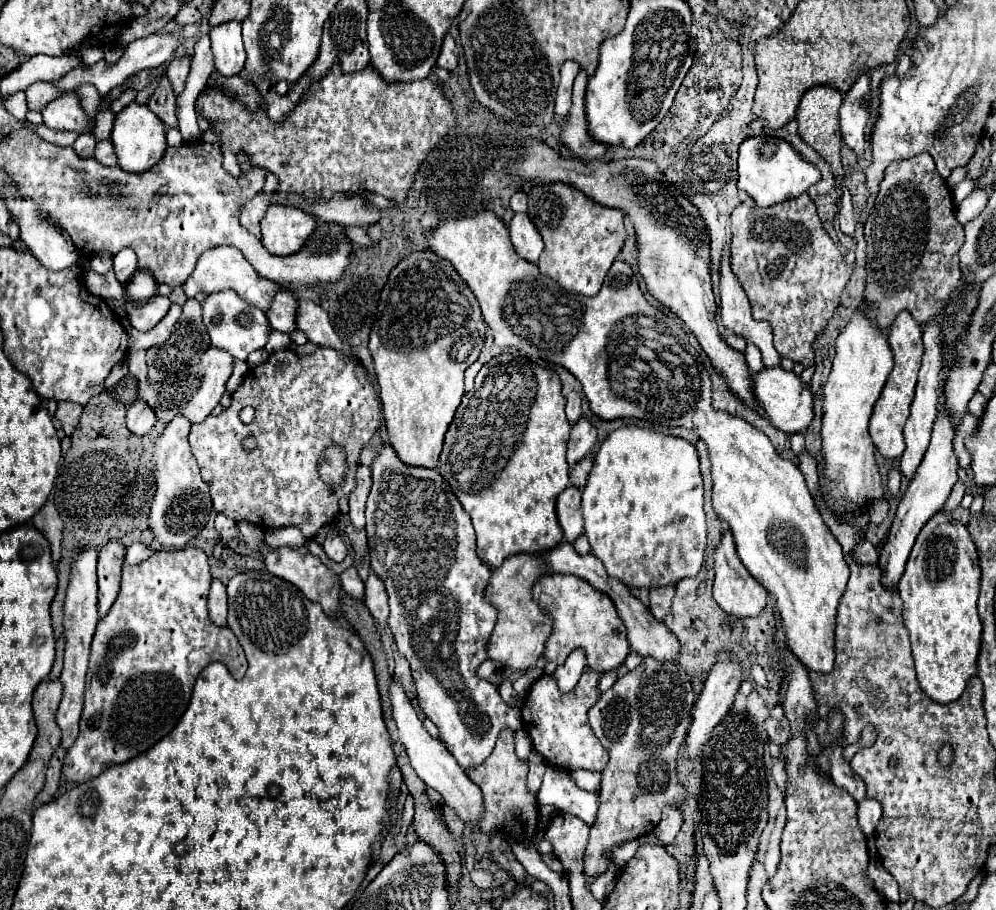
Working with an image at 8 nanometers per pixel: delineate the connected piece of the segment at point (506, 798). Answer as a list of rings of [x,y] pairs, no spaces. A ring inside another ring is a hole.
[[[502,730],[494,752],[486,758],[484,764],[478,768],[472,768],[466,772],[468,778],[482,790],[484,794],[484,806],[486,814],[482,820],[482,832],[492,834],[494,830],[504,834],[510,842],[532,842],[536,834],[536,794],[528,790],[526,776],[528,776],[528,764],[520,760],[514,754],[514,732]],[[524,812],[528,812],[528,818],[524,818]]]

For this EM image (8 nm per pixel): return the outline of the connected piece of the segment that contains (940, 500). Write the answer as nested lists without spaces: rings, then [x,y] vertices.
[[[940,402],[940,414],[934,422],[934,430],[932,430],[932,440],[930,440],[930,446],[914,474],[914,478],[910,480],[906,492],[900,496],[900,502],[898,502],[898,508],[896,508],[896,516],[892,520],[892,528],[888,532],[888,540],[886,544],[882,546],[882,552],[880,552],[880,570],[882,570],[882,586],[886,586],[888,590],[896,590],[898,588],[898,582],[904,574],[904,566],[908,562],[908,556],[910,556],[910,550],[914,546],[914,540],[920,532],[920,528],[938,512],[942,510],[944,502],[948,500],[950,496],[950,490],[952,486],[958,482],[958,476],[956,476],[956,470],[958,470],[958,462],[956,462],[956,456],[954,456],[954,450],[952,450],[952,440],[954,440],[954,428],[952,424],[948,422],[948,418],[944,416],[944,410],[942,410],[942,402]]]

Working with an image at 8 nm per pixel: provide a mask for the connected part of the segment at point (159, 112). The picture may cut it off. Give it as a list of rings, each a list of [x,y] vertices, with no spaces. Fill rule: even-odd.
[[[160,74],[160,84],[154,92],[154,96],[148,102],[148,108],[154,110],[154,114],[168,126],[168,128],[178,128],[178,118],[176,118],[176,94],[164,74]]]

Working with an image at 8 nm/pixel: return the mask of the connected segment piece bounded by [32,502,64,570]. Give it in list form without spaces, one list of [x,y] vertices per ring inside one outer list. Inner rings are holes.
[[[46,502],[42,506],[42,510],[32,518],[32,526],[36,526],[36,530],[42,530],[44,536],[48,536],[50,540],[50,548],[52,548],[52,564],[58,570],[60,564],[60,548],[62,548],[62,520],[60,514],[56,510],[56,506],[52,502]]]

